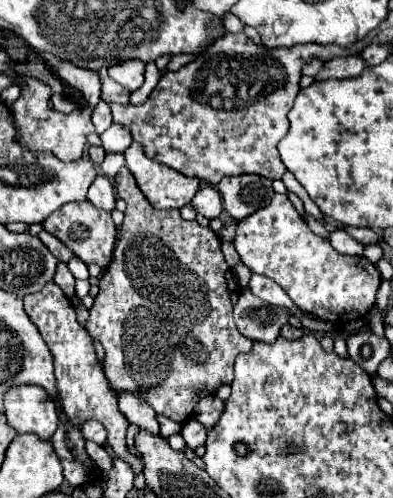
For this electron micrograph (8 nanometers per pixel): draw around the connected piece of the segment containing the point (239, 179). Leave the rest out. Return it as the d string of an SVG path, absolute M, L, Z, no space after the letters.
M255 174L227 176L217 184L217 190L221 192L225 210L233 218L241 220L271 202L273 198L271 182L273 180Z

